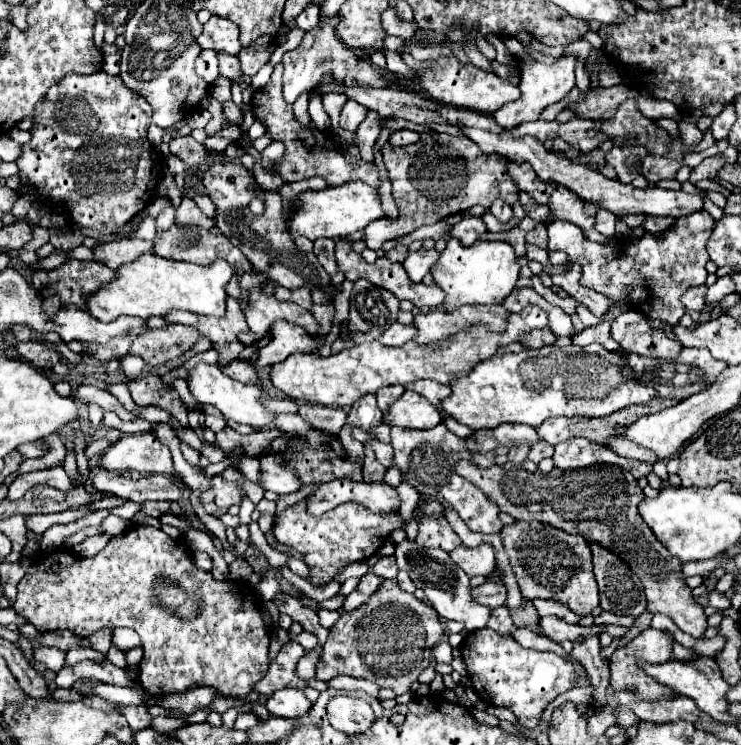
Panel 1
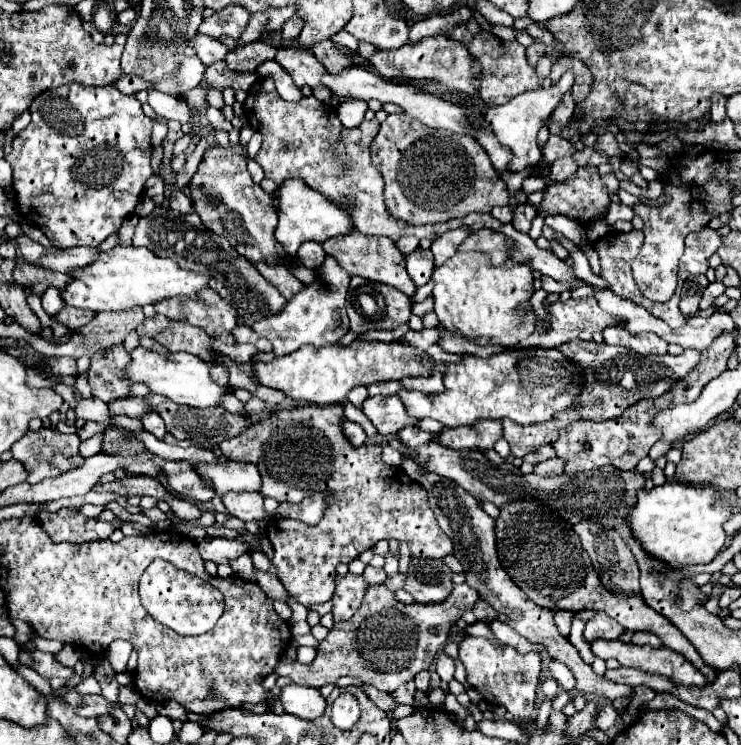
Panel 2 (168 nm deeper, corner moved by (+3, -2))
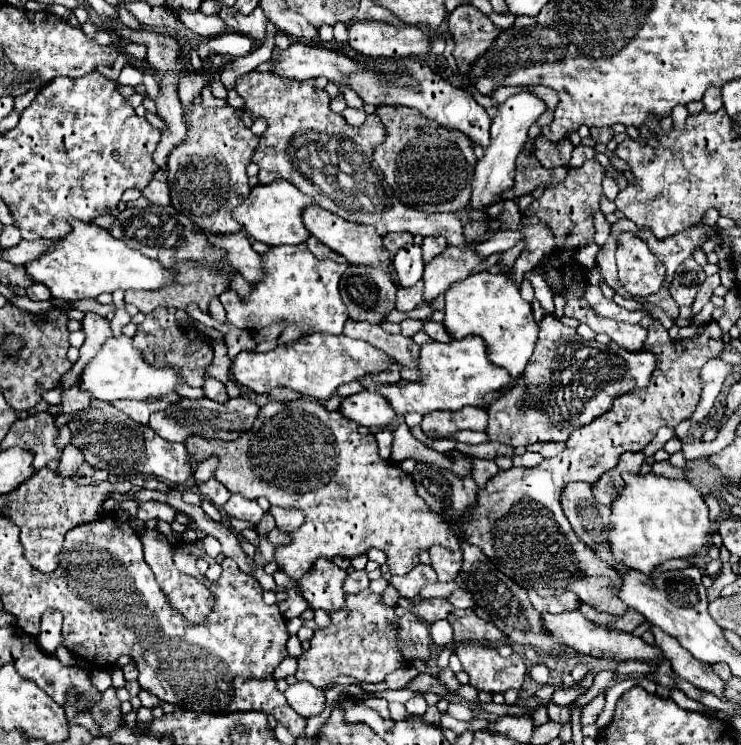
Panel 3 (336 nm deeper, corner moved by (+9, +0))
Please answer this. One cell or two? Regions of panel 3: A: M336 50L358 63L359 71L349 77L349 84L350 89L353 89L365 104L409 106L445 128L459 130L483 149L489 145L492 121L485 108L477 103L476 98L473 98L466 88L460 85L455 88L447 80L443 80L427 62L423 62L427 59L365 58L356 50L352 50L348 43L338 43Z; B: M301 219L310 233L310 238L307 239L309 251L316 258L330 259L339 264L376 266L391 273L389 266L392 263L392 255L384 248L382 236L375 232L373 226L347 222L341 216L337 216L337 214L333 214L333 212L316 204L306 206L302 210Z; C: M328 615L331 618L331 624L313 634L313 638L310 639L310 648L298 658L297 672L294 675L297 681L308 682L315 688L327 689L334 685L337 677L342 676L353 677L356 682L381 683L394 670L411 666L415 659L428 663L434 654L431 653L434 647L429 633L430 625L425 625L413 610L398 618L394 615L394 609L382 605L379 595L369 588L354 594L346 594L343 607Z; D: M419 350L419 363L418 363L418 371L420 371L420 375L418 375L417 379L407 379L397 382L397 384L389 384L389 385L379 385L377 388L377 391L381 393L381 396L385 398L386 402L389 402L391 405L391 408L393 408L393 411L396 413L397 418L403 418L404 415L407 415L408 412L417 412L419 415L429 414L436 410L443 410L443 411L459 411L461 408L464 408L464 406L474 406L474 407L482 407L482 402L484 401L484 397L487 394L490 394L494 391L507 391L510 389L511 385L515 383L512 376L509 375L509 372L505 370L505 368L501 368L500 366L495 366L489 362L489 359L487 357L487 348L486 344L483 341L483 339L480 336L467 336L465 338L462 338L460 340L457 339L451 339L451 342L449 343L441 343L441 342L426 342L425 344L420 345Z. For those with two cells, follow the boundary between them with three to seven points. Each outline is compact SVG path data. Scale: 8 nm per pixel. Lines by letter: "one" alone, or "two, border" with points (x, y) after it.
A: one
B: two, border (310, 236), (314, 235), (334, 251), (340, 253), (349, 264)
C: one
D: one

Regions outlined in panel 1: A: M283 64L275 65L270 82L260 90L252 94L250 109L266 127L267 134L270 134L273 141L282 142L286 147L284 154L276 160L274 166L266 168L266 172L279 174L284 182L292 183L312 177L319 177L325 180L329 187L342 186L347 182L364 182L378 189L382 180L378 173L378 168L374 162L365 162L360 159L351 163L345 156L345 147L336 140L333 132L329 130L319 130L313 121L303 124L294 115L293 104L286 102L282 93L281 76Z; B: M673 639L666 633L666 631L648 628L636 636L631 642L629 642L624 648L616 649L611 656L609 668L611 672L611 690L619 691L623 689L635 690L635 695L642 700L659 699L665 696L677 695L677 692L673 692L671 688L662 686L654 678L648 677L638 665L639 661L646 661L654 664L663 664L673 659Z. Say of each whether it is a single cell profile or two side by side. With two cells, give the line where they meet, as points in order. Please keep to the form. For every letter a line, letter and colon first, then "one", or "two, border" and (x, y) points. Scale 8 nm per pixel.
A: one
B: one

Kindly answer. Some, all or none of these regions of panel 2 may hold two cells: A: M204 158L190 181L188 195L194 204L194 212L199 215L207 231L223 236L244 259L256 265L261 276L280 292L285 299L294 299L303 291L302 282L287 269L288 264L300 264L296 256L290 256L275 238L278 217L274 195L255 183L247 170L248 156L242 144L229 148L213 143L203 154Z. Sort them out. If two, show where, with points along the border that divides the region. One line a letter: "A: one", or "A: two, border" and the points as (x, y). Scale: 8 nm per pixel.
A: two, border (256, 265), (259, 262), (264, 262), (271, 266), (278, 264), (285, 266)

